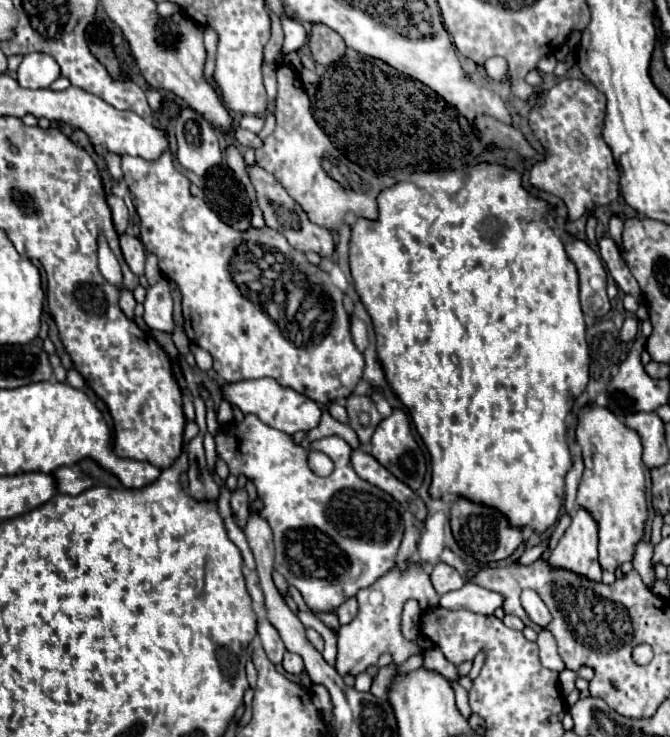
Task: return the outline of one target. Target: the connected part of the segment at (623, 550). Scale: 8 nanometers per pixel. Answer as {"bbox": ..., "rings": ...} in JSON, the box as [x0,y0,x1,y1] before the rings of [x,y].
{"bbox":[576,407,648,571],"rings":[[[582,407],[580,421],[576,427],[576,441],[582,447],[584,457],[584,475],[578,487],[578,505],[586,509],[596,525],[598,525],[598,561],[604,571],[616,571],[622,563],[632,561],[636,553],[636,545],[644,539],[644,527],[648,519],[646,509],[646,481],[644,481],[644,465],[642,465],[642,443],[636,431],[628,429],[614,413],[604,407]]]}

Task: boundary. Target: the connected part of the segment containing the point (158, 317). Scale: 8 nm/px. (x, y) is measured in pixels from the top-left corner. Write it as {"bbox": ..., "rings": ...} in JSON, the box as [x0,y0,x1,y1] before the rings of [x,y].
{"bbox":[140,277,174,333],"rings":[[[140,277],[140,285],[146,289],[146,299],[144,299],[146,325],[150,329],[170,333],[174,329],[174,321],[172,321],[172,295],[169,281],[162,278],[162,281],[148,285],[146,277]]]}

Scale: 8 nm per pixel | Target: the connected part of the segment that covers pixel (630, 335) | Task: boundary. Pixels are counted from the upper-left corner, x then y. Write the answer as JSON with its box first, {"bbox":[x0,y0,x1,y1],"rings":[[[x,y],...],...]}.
{"bbox":[620,317,638,343],"rings":[[[626,317],[624,325],[620,329],[620,339],[628,343],[628,341],[636,339],[636,335],[638,335],[638,321],[634,317]]]}

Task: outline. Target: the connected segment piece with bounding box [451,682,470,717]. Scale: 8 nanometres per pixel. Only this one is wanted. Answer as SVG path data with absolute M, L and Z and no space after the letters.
M451 682L451 685L454 689L456 705L460 713L462 713L464 717L470 717L470 705L468 705L468 691L466 691L464 687L456 682Z

